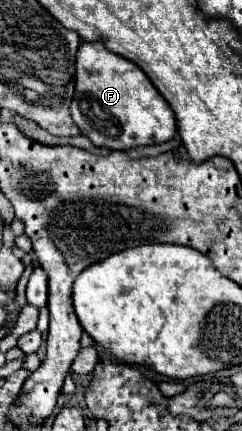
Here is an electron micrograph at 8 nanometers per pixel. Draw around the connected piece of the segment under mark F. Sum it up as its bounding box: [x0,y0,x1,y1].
[69,42,177,150]

